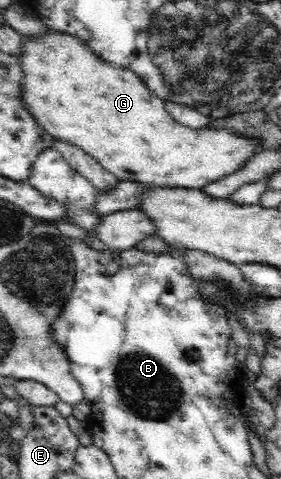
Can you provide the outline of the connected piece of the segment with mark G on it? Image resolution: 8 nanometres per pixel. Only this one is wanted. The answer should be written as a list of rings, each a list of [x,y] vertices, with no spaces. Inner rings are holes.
[[[49,30],[44,37],[40,39],[24,39],[24,45],[22,45],[22,51],[20,51],[20,56],[22,56],[22,69],[25,73],[25,91],[24,93],[24,104],[28,106],[32,116],[38,120],[38,124],[42,124],[42,127],[46,128],[53,138],[60,138],[62,141],[68,143],[74,143],[78,147],[82,148],[87,154],[94,157],[94,159],[100,162],[100,165],[115,175],[118,181],[136,181],[137,183],[142,183],[144,185],[155,185],[158,187],[167,188],[186,188],[186,189],[204,189],[206,185],[210,183],[216,183],[224,177],[230,176],[230,173],[236,173],[236,171],[242,171],[250,159],[254,159],[254,155],[258,155],[259,152],[265,151],[264,142],[258,140],[258,138],[250,138],[250,136],[242,136],[242,134],[235,134],[227,129],[210,129],[208,127],[202,129],[190,128],[190,126],[185,126],[176,121],[170,113],[166,113],[164,105],[162,105],[162,98],[154,95],[144,83],[142,79],[132,73],[129,69],[124,69],[122,66],[114,66],[102,58],[99,58],[85,43],[75,39],[70,35],[65,35],[65,33],[56,33],[55,31]]]

